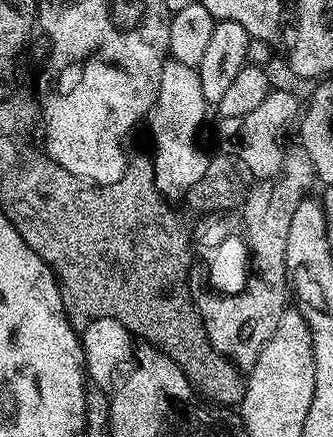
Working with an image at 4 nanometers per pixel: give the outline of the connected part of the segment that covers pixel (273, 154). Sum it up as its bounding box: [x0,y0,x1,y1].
[219,89,301,179]

